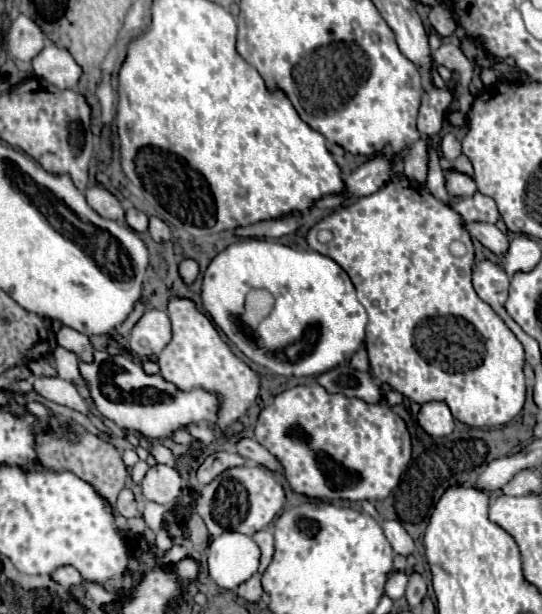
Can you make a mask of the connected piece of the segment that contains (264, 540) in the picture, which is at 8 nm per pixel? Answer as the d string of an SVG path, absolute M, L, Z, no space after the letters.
M262 529L262 531L254 533L252 539L256 541L256 545L262 551L262 555L260 555L260 567L258 567L258 573L262 573L268 567L268 563L272 561L272 555L274 555L274 537L272 537L272 531Z

